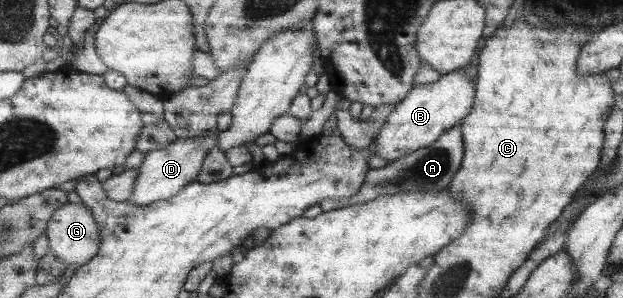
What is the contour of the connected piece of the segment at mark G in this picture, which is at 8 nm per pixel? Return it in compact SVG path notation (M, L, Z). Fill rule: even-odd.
M70 204L60 207L48 224L49 249L66 265L85 266L99 253L102 244L101 228L93 210L87 205Z

